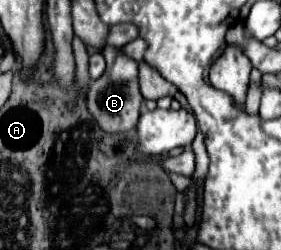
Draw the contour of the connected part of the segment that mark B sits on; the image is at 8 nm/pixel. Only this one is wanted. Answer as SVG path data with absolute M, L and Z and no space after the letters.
M104 46L104 58L106 58L106 70L98 80L92 80L86 94L86 104L92 118L96 118L100 130L104 130L106 134L122 134L136 128L140 106L144 102L138 86L138 62L124 56L118 48L110 46Z

